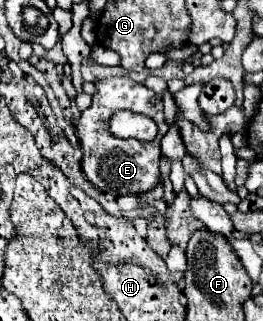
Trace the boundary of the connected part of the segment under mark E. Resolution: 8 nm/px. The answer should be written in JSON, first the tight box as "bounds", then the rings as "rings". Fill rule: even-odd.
{"bounds":[76,77,168,195],"rings":[[[112,77],[104,81],[96,81],[98,93],[92,99],[92,105],[82,111],[82,117],[76,125],[78,139],[84,149],[82,157],[82,171],[86,179],[98,187],[102,193],[114,193],[114,195],[128,195],[128,193],[148,193],[156,187],[160,171],[158,171],[158,161],[160,161],[160,139],[168,131],[168,125],[164,121],[164,111],[162,111],[162,97],[154,93],[152,89],[144,87],[142,83],[136,83],[130,77]],[[118,109],[130,109],[136,113],[144,113],[150,119],[156,121],[158,125],[158,135],[154,141],[136,141],[136,139],[118,139],[110,133],[108,123],[112,113]]]}

